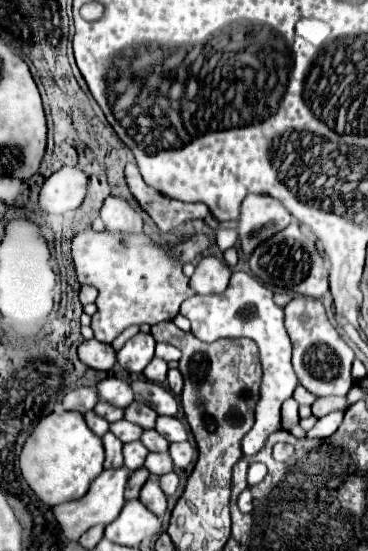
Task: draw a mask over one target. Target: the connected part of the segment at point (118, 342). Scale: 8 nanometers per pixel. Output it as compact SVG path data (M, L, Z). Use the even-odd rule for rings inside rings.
M131 326L131 328L127 328L127 330L123 330L113 342L111 342L111 346L113 346L113 350L121 350L123 348L123 344L133 336L133 334L137 334L139 332L139 326Z

